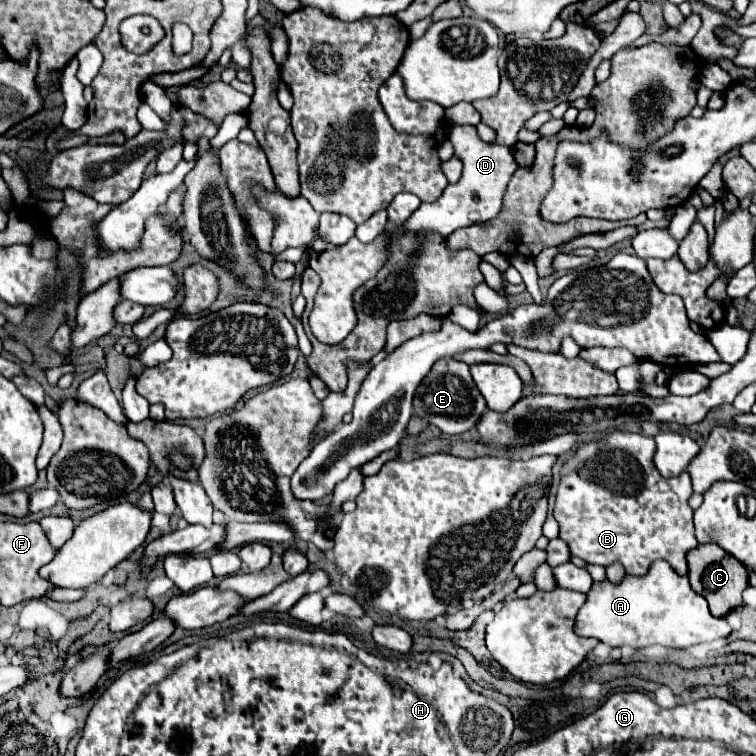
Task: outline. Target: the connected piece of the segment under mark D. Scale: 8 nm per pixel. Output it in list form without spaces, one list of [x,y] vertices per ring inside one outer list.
[[[451,124],[447,138],[455,146],[455,154],[459,154],[459,160],[463,162],[463,176],[457,184],[447,184],[441,198],[437,198],[435,202],[423,202],[417,212],[413,212],[411,218],[407,218],[405,224],[399,226],[399,230],[403,232],[439,232],[443,238],[447,238],[457,228],[481,224],[495,218],[501,210],[501,198],[507,188],[507,182],[511,174],[519,168],[511,148],[493,142],[483,142],[477,134],[477,128],[471,124]]]

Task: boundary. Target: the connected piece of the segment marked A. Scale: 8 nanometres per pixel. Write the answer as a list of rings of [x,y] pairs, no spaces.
[[[657,560],[647,576],[627,576],[621,586],[609,580],[593,584],[587,594],[587,602],[577,614],[575,632],[579,636],[593,636],[609,646],[633,646],[643,648],[651,644],[687,648],[701,642],[727,636],[731,626],[725,618],[711,616],[705,598],[695,594],[687,576],[679,576],[667,562]]]

